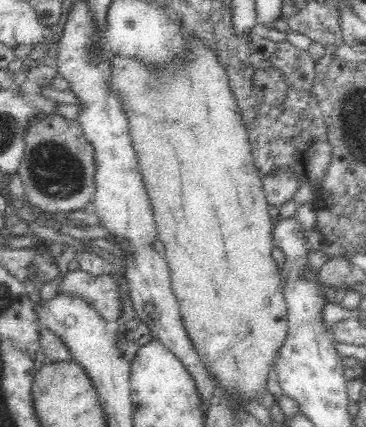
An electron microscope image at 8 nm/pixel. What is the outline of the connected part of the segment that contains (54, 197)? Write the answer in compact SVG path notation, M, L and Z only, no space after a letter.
M55 111L35 115L25 127L20 161L17 174L26 198L44 212L68 213L83 209L94 197L93 147L85 140L75 120L65 119Z

